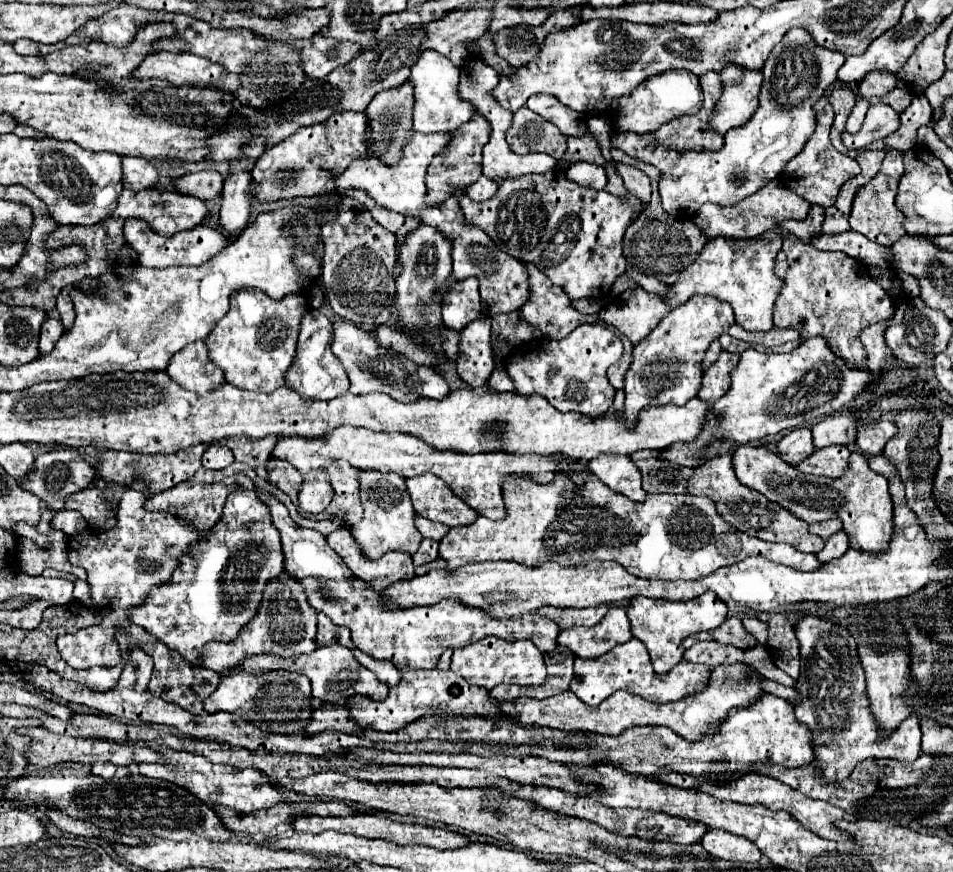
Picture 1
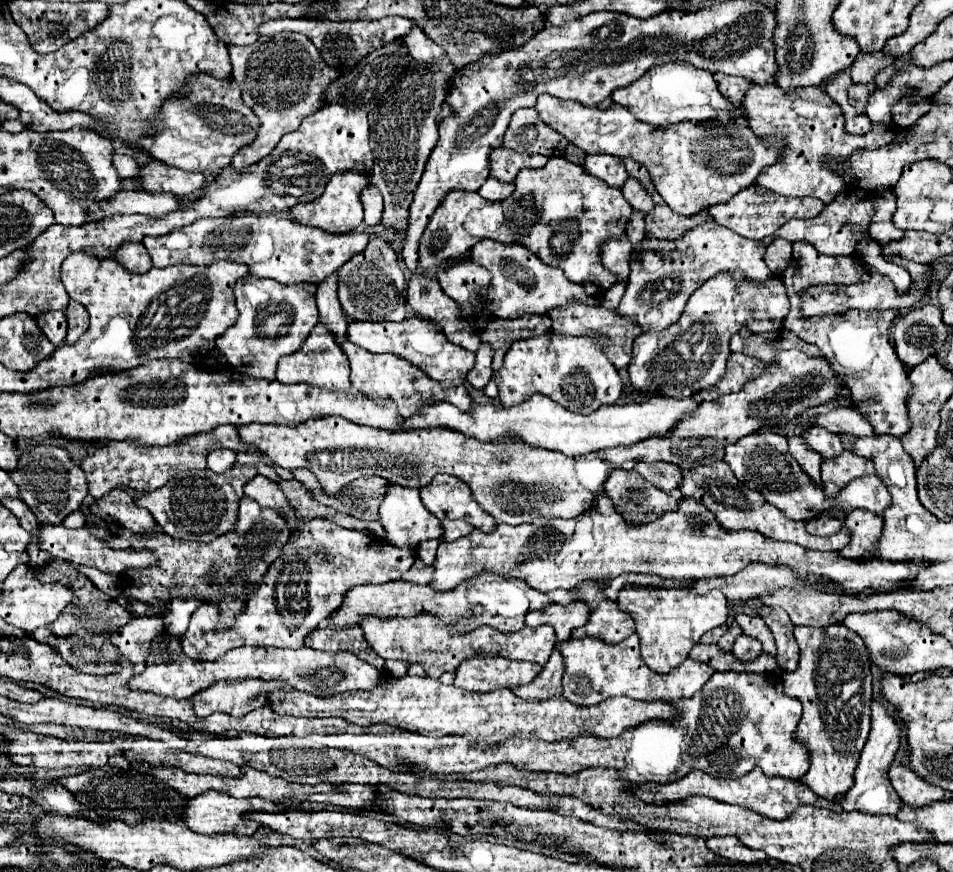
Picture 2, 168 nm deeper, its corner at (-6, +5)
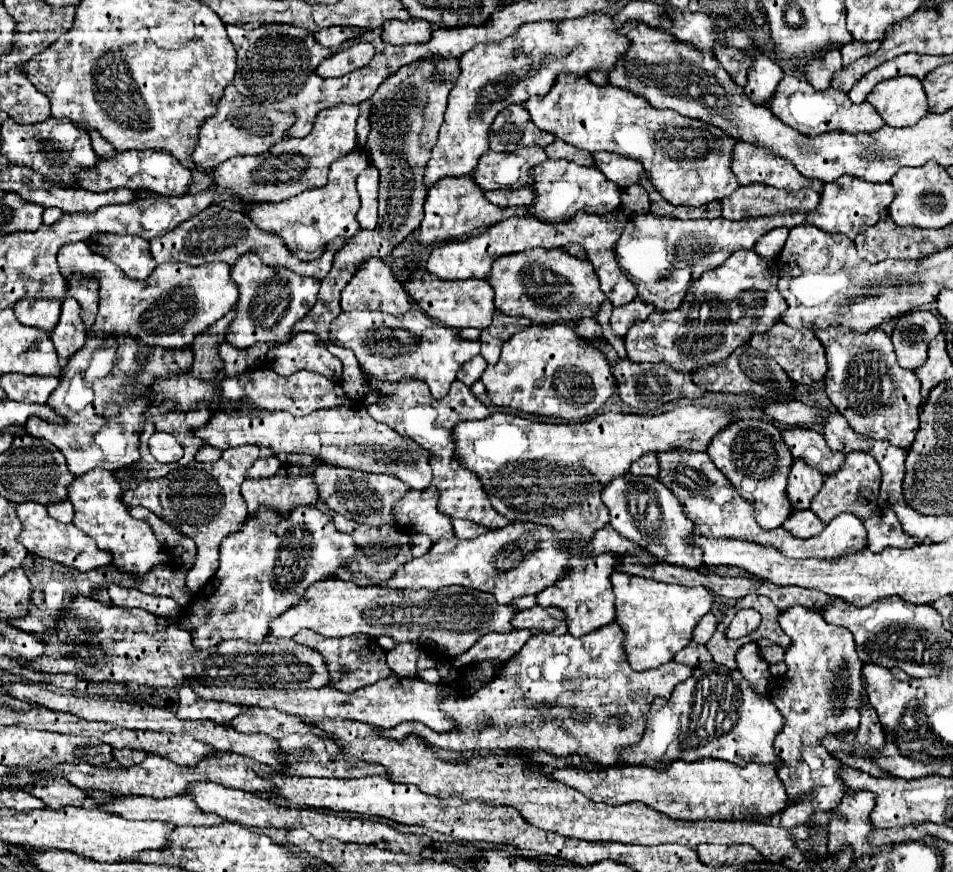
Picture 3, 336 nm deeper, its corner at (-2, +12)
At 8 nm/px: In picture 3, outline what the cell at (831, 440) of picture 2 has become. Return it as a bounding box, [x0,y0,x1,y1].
[782,428,844,476]

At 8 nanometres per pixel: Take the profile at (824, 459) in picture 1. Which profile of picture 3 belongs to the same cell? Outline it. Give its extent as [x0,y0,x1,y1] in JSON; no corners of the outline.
[810,452,880,524]

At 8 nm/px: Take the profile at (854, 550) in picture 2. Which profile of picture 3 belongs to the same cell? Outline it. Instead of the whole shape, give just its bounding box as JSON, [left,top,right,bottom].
[864,508,916,552]

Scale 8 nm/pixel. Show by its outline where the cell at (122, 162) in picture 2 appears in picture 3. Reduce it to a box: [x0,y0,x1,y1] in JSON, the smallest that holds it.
[90,132,116,158]

